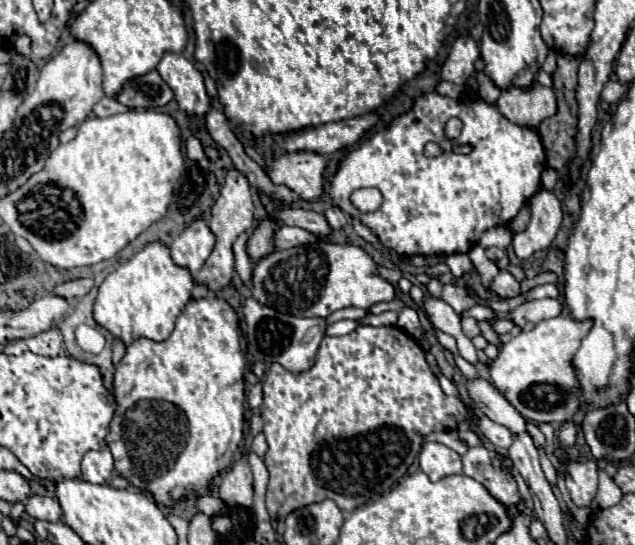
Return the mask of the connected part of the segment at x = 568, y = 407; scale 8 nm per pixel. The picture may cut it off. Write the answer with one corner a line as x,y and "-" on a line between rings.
555,316
539,322
529,332
521,330
515,338
501,344
499,356
489,364
489,374
495,388
525,420
561,424
581,412
579,388
571,358
579,348
579,340
589,332
589,328
591,320
577,322
571,316

